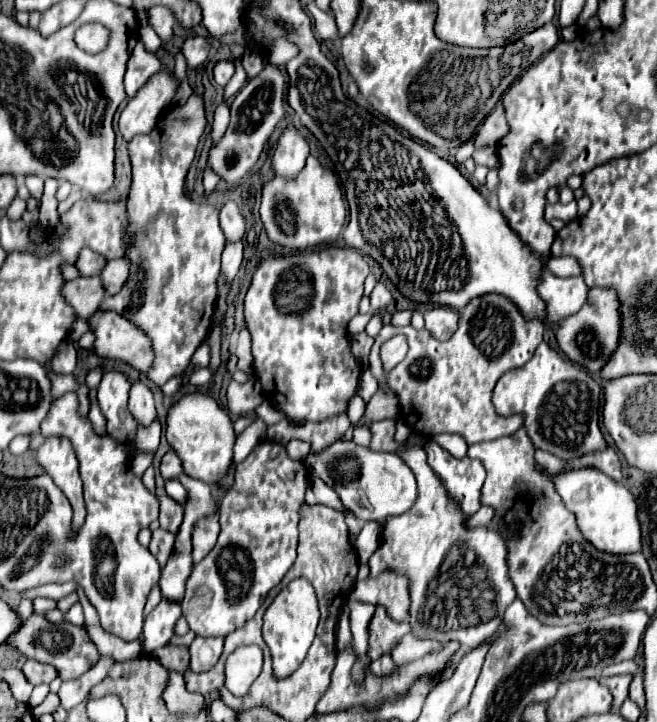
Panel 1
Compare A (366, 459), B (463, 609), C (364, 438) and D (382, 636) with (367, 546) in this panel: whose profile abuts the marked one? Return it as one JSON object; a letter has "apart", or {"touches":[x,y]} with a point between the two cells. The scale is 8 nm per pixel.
{"A":{"touches":[374,521]},"B":{"touches":[378,544]},"C":"apart","D":"apart"}

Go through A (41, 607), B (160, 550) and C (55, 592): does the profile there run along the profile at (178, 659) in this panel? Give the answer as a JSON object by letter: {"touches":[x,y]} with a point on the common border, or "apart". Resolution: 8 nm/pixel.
{"A":"apart","B":"apart","C":"apart"}

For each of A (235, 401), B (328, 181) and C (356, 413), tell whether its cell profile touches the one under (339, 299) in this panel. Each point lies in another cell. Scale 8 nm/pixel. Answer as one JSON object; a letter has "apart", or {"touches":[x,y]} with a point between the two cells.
{"A":{"touches":[259,385]},"B":{"touches":[301,252]},"C":{"touches":[347,403]}}

